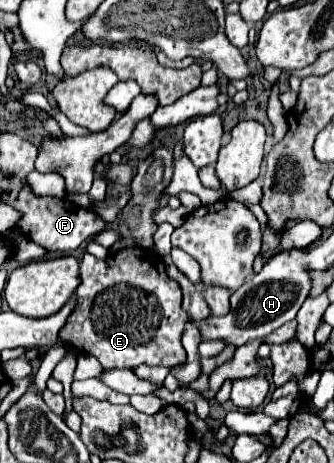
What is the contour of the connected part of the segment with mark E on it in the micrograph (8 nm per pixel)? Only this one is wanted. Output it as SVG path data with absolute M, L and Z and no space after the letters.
M121 249L111 253L107 259L97 259L95 255L85 253L81 261L81 285L77 287L75 297L77 309L73 309L69 321L63 325L59 339L69 343L79 353L97 357L105 369L133 369L141 363L163 365L171 369L173 365L185 363L181 337L189 317L181 309L181 287L177 281L167 277L165 263L153 249Z

